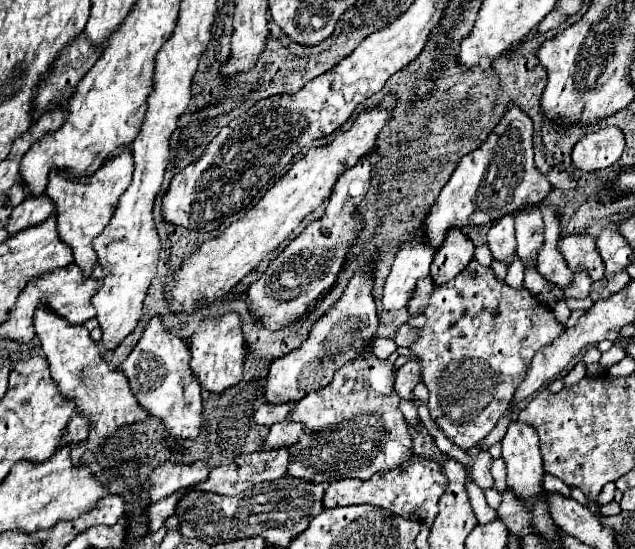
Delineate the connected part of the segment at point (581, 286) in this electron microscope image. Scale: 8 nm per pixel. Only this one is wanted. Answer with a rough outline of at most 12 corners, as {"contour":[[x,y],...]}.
{"contour":[[576,268],[574,280],[564,288],[572,298],[586,298],[592,278]]}

